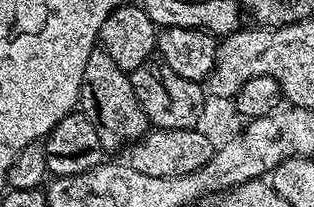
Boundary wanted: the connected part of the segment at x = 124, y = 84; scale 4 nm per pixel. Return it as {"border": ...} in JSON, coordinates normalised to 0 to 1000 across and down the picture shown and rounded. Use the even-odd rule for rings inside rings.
{"border":[[[303,242],[290,280],[277,280],[277,338],[264,338],[252,522],[296,585],[322,671],[322,710],[334,725],[373,715],[382,696],[420,700],[481,618],[475,575],[455,551],[455,512],[443,512],[443,473],[430,473],[411,353],[366,319],[366,300],[354,300],[354,261],[331,242]]]}

